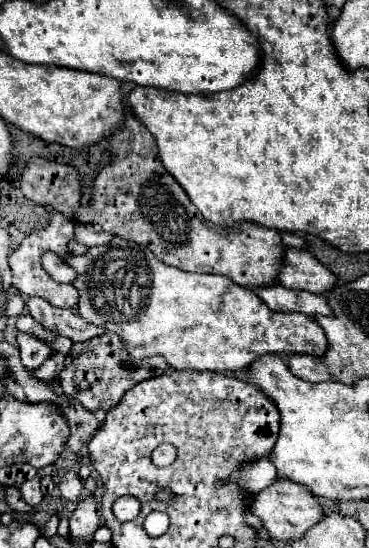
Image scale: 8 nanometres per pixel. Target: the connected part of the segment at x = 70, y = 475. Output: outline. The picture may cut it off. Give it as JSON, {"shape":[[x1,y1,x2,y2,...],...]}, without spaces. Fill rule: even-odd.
{"shape":[[67,471,63,477,61,477,61,483,59,483,59,491,61,491,61,497,67,499,67,501,79,501,79,493,83,489,83,483,81,483,81,477,73,471]]}

